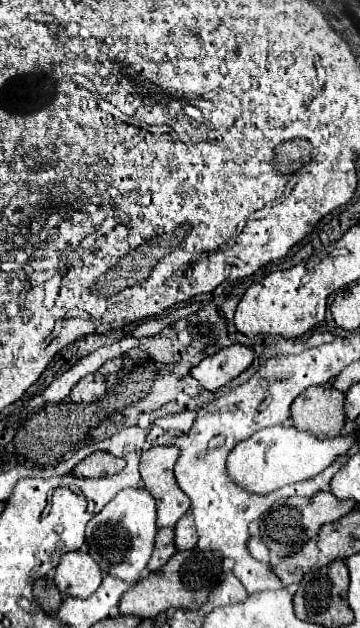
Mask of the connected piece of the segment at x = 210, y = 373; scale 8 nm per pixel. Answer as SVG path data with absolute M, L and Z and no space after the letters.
M232 345L200 361L196 367L192 367L190 375L200 383L202 389L218 391L228 381L236 379L244 369L248 369L252 359L254 359L252 347Z

